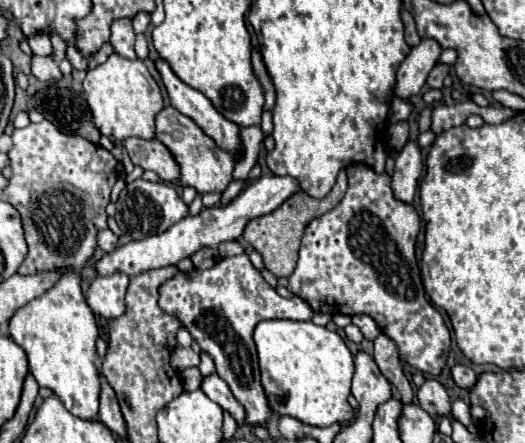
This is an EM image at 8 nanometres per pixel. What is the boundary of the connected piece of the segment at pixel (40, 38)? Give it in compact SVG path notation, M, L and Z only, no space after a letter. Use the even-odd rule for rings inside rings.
M36 34L32 38L28 38L28 44L32 48L34 54L40 54L40 56L48 56L50 50L52 50L52 44L50 44L50 38L44 36L44 34Z

